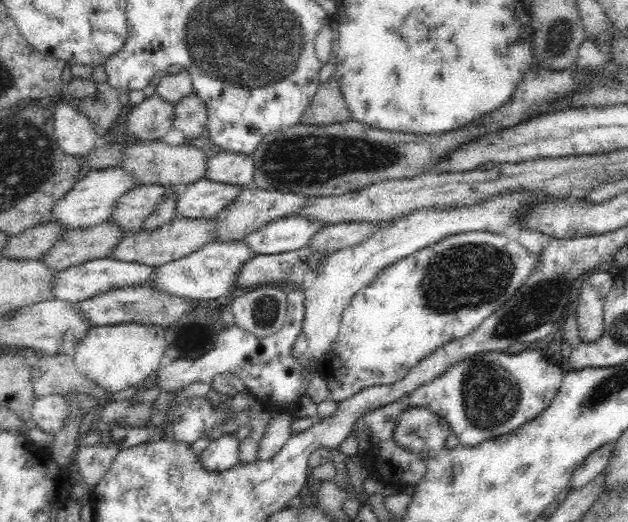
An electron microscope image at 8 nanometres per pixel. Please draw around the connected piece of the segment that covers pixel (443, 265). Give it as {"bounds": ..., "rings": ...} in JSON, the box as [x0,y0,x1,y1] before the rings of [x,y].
{"bounds":[319,231,535,403],"rings":[[[488,231],[447,236],[387,265],[371,284],[353,296],[342,313],[336,339],[322,355],[319,375],[326,380],[332,399],[340,403],[365,388],[390,385],[405,378],[411,368],[436,348],[477,330],[483,320],[515,296],[534,268],[535,254],[518,240]]]}

